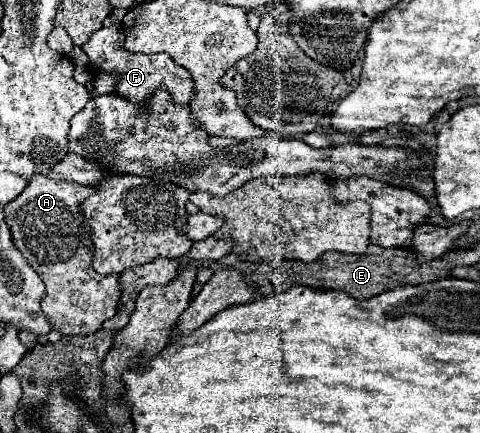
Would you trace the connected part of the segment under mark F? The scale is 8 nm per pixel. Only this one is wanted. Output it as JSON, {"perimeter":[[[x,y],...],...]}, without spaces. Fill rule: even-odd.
{"perimeter":[[[109,25],[103,27],[99,31],[95,31],[91,35],[91,39],[81,47],[87,57],[89,57],[89,71],[93,75],[93,79],[109,73],[115,77],[115,95],[127,99],[129,103],[139,105],[141,109],[151,105],[153,93],[159,87],[165,87],[165,91],[169,91],[173,103],[177,105],[187,105],[191,99],[191,91],[193,91],[193,79],[189,75],[189,71],[185,71],[181,65],[173,63],[173,59],[167,53],[155,53],[155,55],[133,55],[129,51],[125,51],[123,47],[125,43],[125,33],[119,25]]]}

